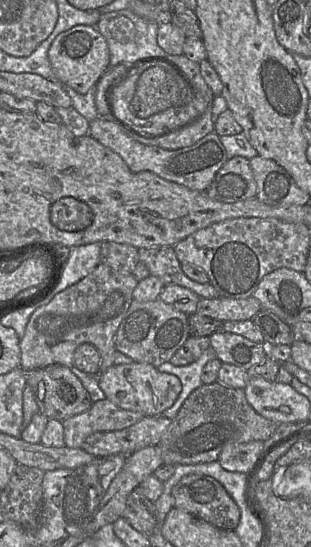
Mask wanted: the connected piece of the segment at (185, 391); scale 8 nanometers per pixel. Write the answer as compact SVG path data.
M210 346L196 361L189 365L175 366L171 362L165 362L157 367L157 369L161 372L177 376L182 384L181 392L176 401L170 408L166 409L161 416L171 420L176 416L190 393L203 384L201 382L201 373L205 364L215 358L217 358L216 352Z

